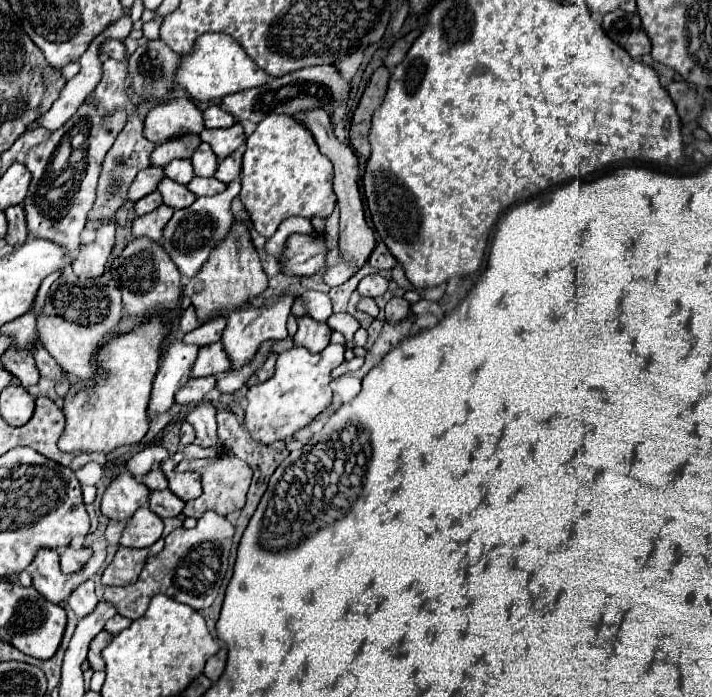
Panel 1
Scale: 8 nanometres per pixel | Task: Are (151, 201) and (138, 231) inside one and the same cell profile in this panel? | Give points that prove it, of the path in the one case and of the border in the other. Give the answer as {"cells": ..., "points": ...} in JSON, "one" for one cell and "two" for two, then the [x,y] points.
{"cells":"two","points":[[137,216],[149,214],[149,212],[153,212],[155,208],[158,208],[159,206],[161,206],[161,204],[164,203]]}

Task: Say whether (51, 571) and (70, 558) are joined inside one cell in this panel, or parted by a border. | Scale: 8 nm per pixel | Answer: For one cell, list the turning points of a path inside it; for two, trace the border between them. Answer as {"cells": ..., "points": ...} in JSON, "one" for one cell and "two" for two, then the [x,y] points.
{"cells":"two","points":[[60,556],[63,574],[74,574],[77,570],[81,570],[90,560],[95,549]]}

